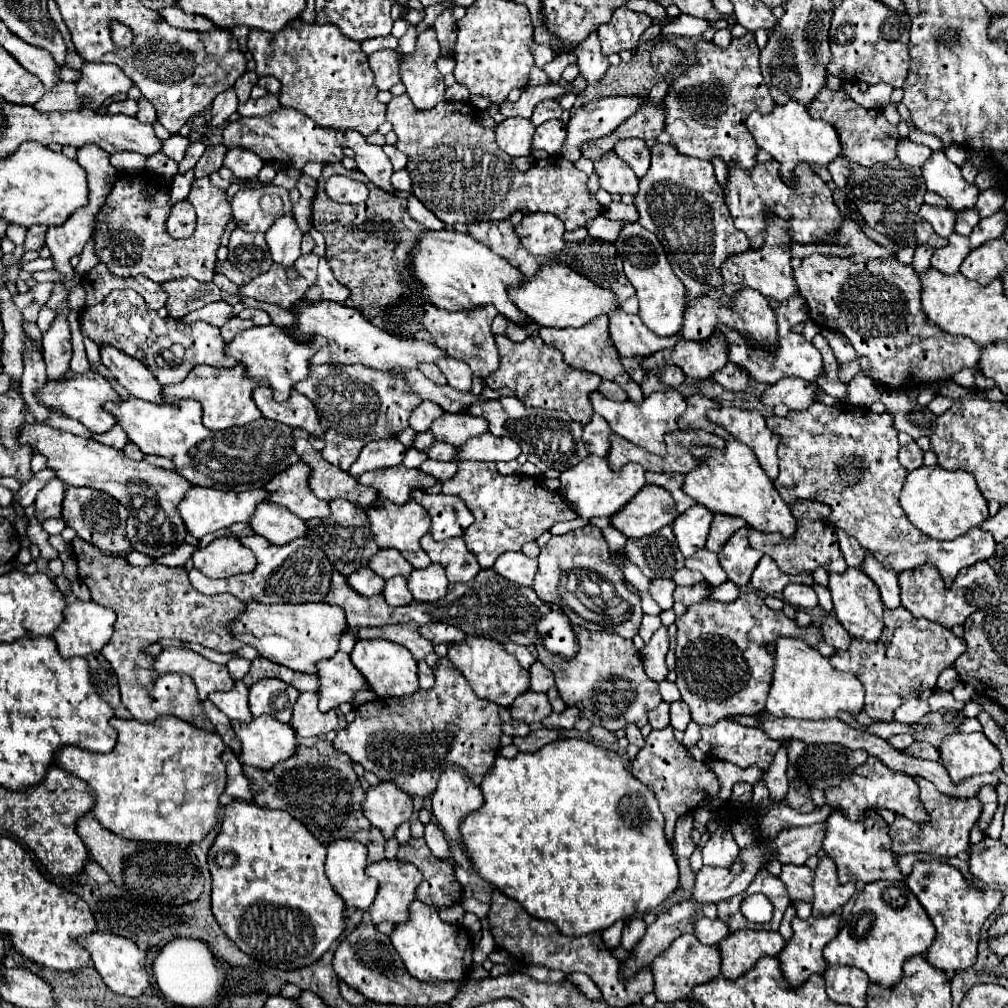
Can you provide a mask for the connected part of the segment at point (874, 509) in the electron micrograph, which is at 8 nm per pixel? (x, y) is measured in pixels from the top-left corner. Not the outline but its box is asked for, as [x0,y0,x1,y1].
[766,403,996,587]

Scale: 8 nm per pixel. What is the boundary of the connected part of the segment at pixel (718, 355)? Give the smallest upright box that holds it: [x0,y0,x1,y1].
[642,335,726,379]

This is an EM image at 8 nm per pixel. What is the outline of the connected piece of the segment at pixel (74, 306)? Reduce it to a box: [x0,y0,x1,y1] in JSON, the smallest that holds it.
[69,285,86,311]

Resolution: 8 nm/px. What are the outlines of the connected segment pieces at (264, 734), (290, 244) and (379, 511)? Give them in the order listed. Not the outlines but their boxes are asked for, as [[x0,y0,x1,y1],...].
[[232,717,296,769],[266,213,302,279],[366,499,430,569]]

